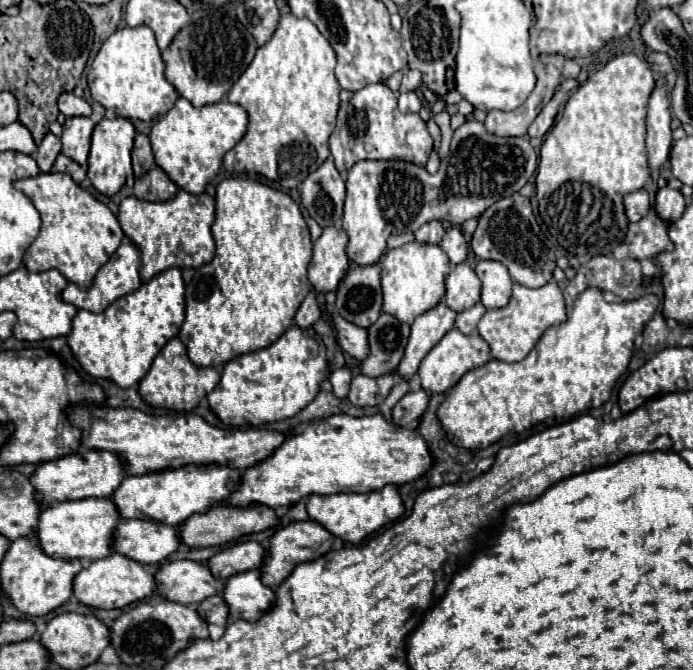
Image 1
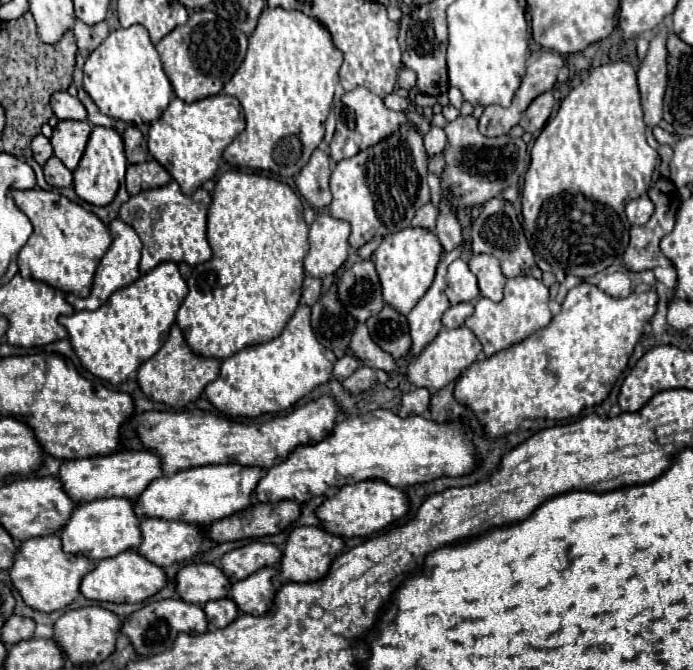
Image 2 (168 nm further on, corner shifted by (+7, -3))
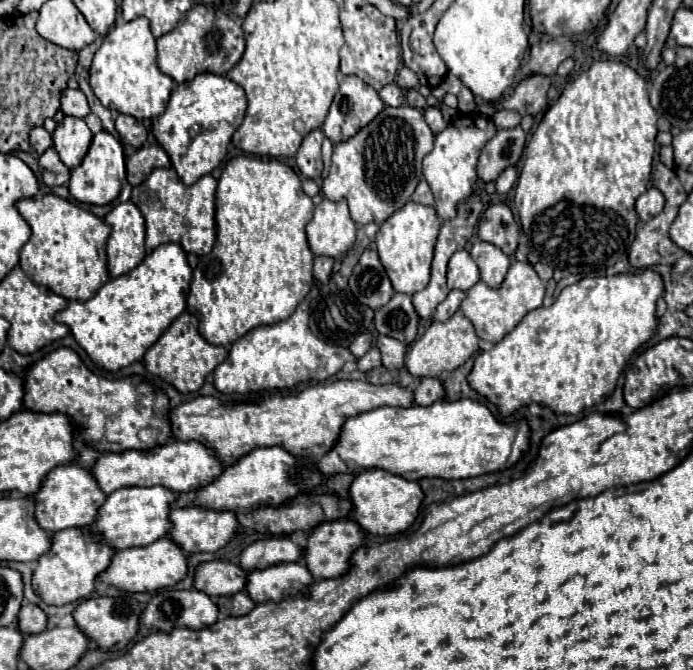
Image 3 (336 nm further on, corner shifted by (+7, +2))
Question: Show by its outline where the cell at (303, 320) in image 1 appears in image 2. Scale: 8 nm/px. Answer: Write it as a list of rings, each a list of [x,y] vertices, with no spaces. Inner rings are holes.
[[[306,275],[304,279],[304,289],[302,289],[302,301],[304,305],[314,305],[322,295],[322,279]]]

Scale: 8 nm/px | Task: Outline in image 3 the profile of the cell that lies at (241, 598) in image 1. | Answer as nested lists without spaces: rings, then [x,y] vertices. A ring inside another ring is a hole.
[[[302,562],[274,564],[270,568],[250,572],[246,582],[246,592],[256,604],[280,602],[282,598],[306,592],[306,586],[310,582],[312,576]]]

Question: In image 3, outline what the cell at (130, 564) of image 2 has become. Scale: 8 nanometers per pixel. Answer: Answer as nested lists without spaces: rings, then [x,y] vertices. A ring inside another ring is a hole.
[[[164,536],[144,548],[118,550],[112,558],[112,564],[104,572],[100,572],[96,580],[124,592],[154,592],[178,584],[184,576],[186,576],[186,554],[170,538]]]

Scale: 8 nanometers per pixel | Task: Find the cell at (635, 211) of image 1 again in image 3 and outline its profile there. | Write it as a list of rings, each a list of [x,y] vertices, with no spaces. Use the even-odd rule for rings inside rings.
[[[648,188],[638,200],[636,200],[636,212],[640,220],[652,220],[656,214],[660,214],[664,208],[664,196],[656,188]]]

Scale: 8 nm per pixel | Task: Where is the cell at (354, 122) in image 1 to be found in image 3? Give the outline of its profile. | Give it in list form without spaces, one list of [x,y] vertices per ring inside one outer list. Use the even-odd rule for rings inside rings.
[[[344,76],[322,130],[334,144],[340,144],[368,126],[382,110],[384,102],[372,86],[358,76]]]

